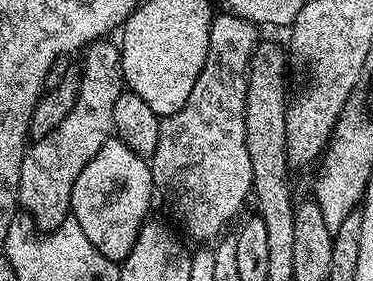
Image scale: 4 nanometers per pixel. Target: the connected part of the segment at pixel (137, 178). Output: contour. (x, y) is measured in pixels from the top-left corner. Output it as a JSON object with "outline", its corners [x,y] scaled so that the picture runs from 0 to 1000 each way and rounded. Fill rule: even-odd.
{"outline":[[[290,498],[217,598],[206,655],[196,655],[188,772],[217,797],[217,826],[239,840],[239,868],[292,925],[327,936],[346,911],[383,794],[405,747],[410,651],[397,566],[367,555],[332,505]]]}

